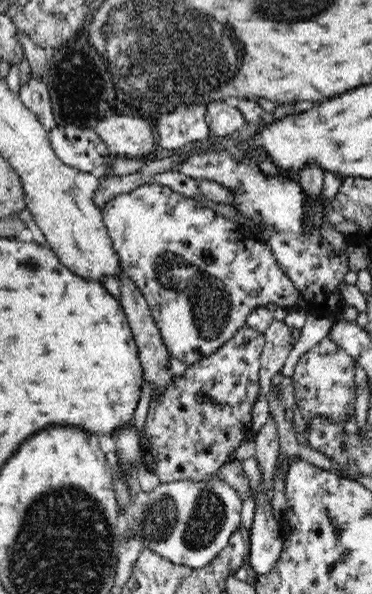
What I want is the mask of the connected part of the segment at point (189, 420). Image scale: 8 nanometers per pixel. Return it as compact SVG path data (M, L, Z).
M246 325L232 339L212 355L187 367L182 376L174 379L162 393L162 399L149 402L146 423L142 428L141 449L143 464L157 476L158 483L169 483L184 479L208 480L230 461L230 455L240 447L254 431L252 409L260 397L260 354L265 335Z

